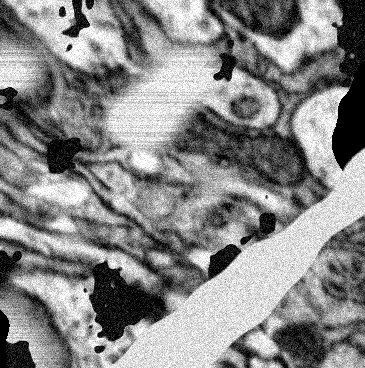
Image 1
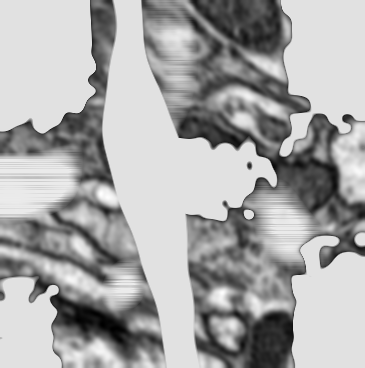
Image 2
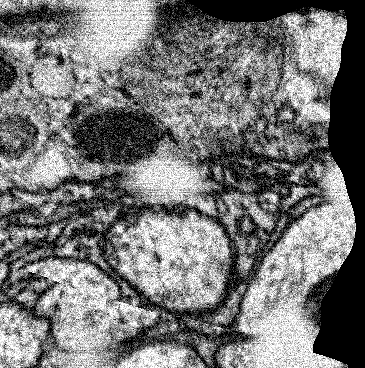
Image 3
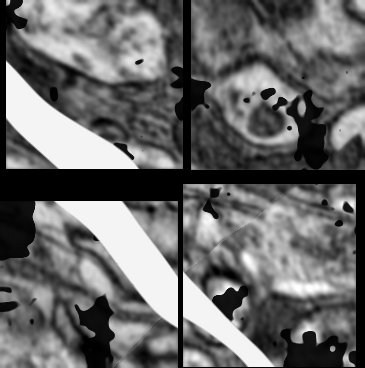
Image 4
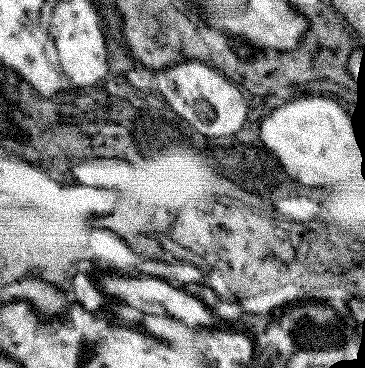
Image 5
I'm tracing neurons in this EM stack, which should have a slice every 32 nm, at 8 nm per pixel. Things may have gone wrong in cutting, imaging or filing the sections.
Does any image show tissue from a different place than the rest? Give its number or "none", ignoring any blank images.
3

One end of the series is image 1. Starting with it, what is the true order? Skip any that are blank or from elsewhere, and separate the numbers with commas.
1, 2, 4, 5

